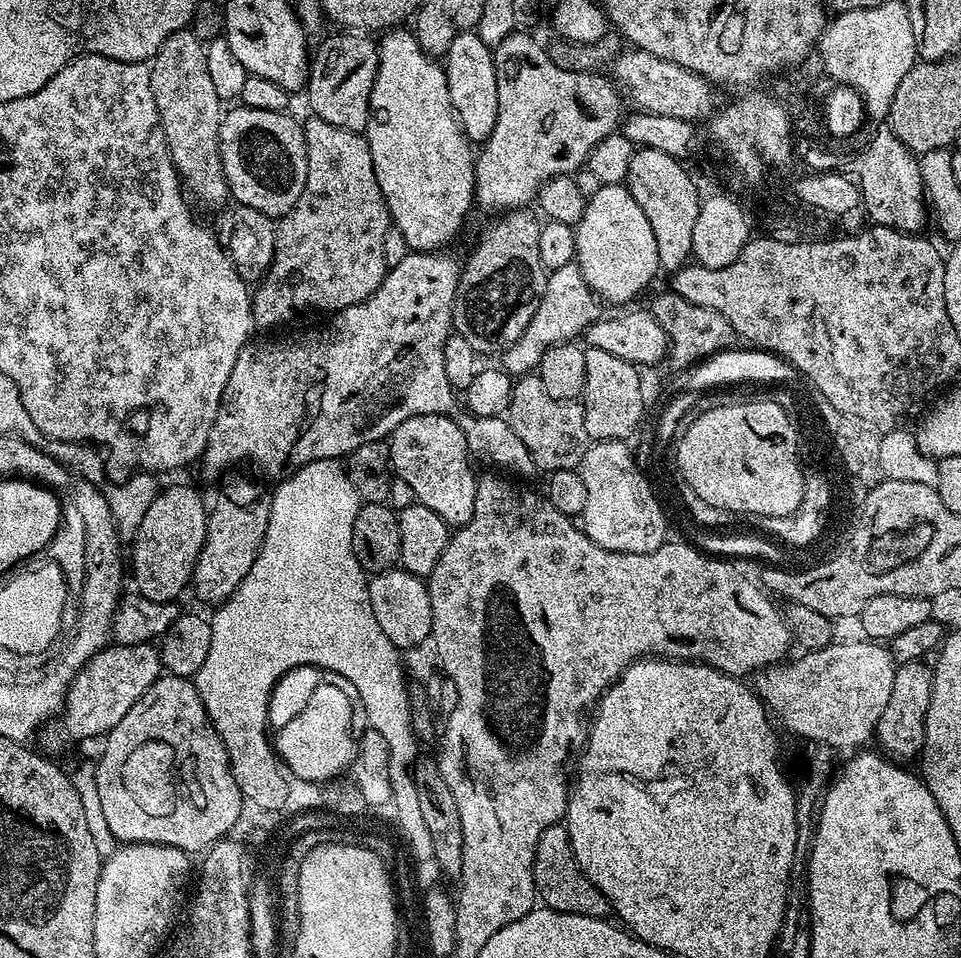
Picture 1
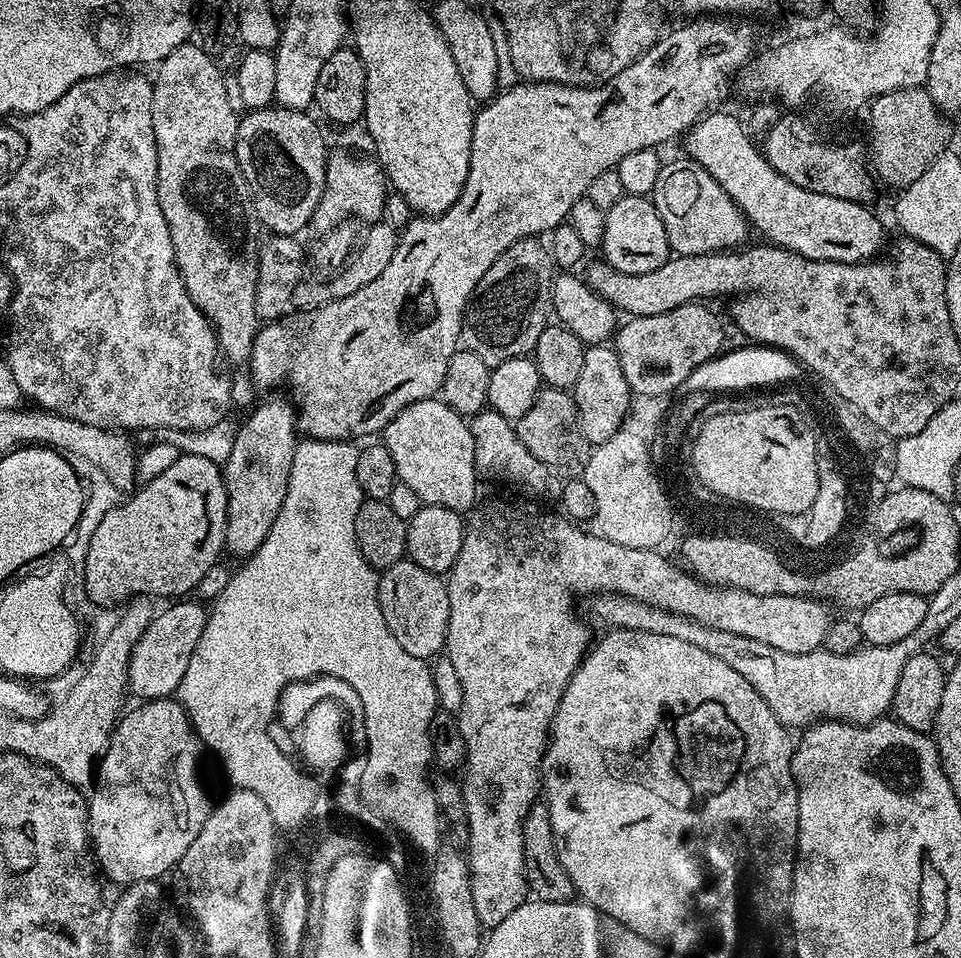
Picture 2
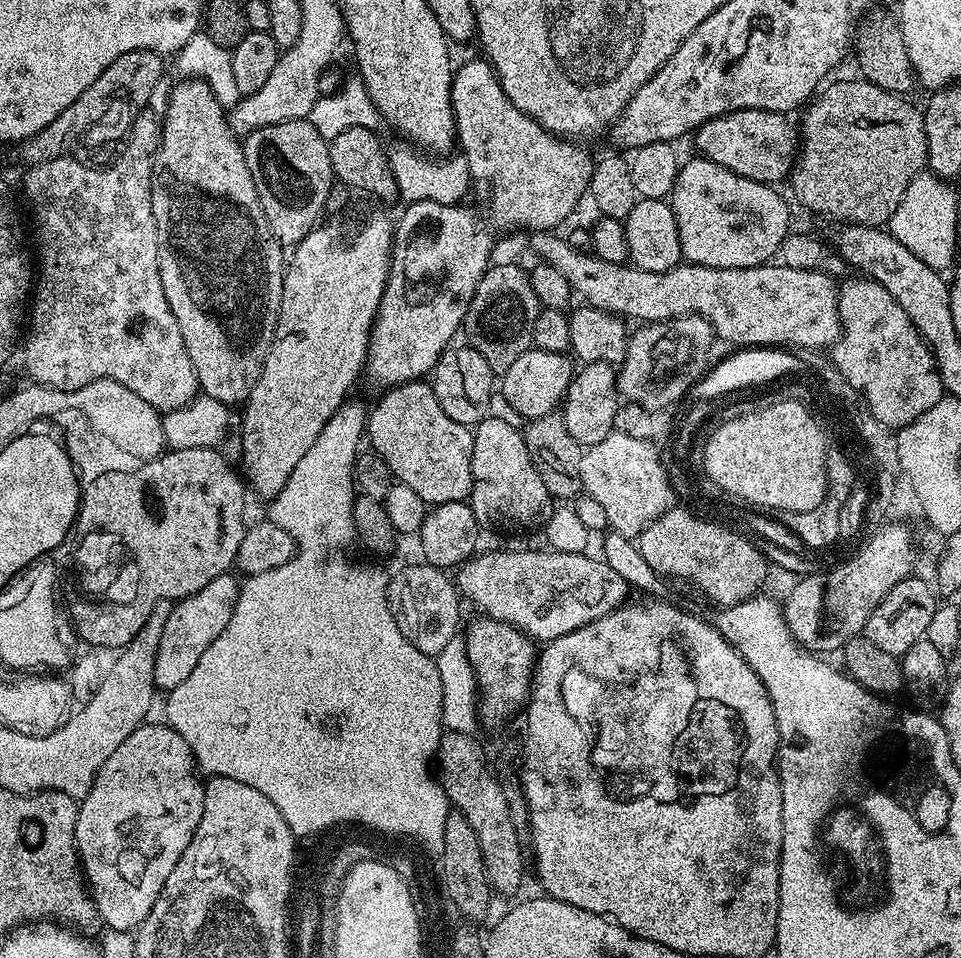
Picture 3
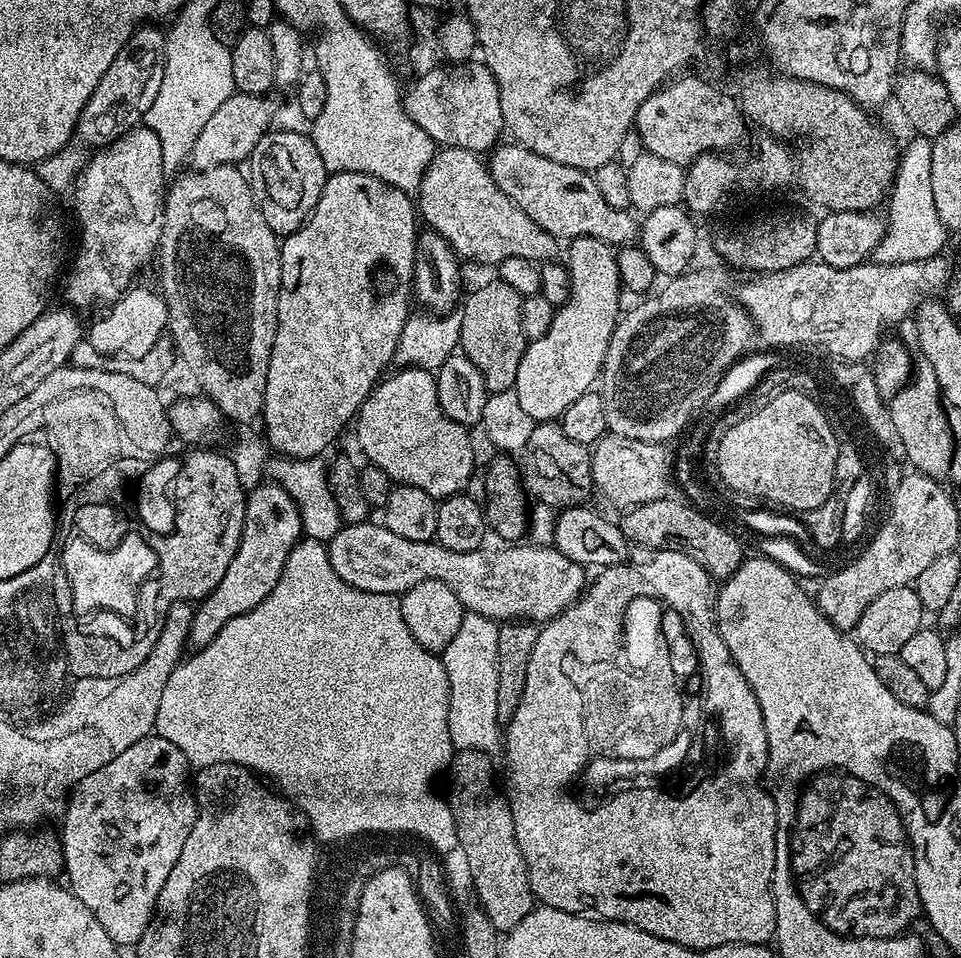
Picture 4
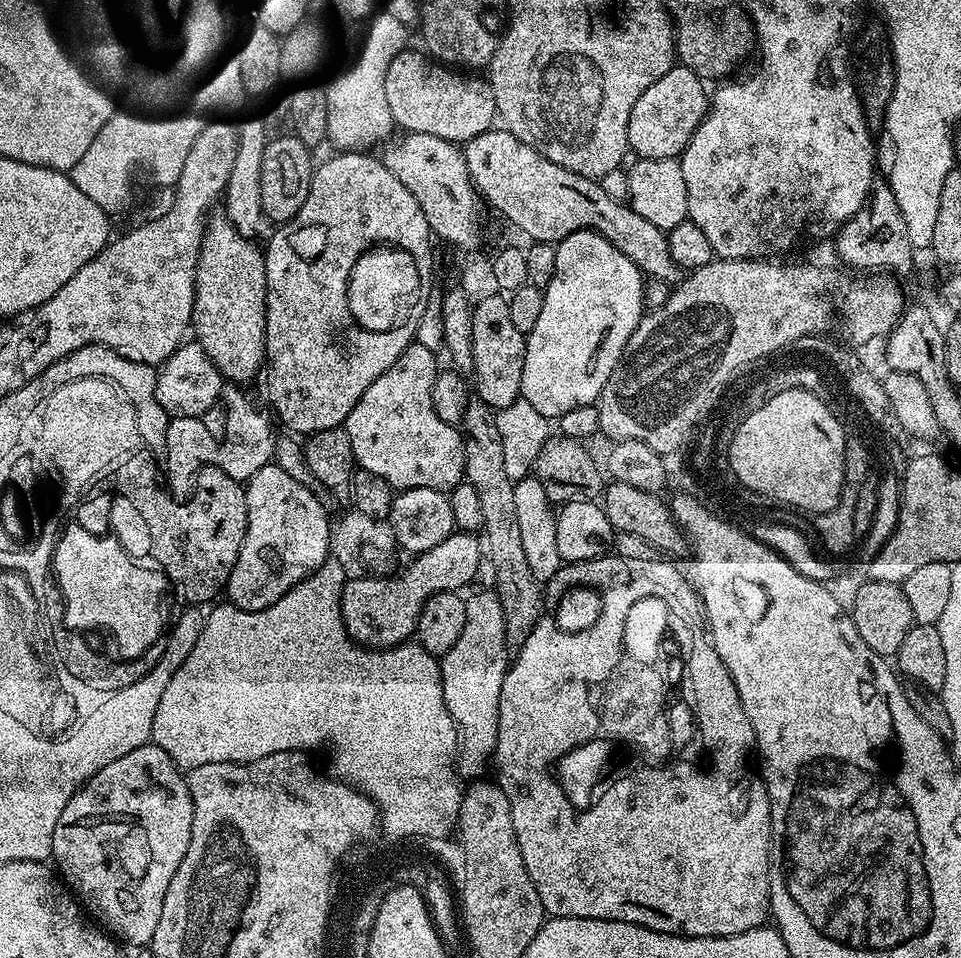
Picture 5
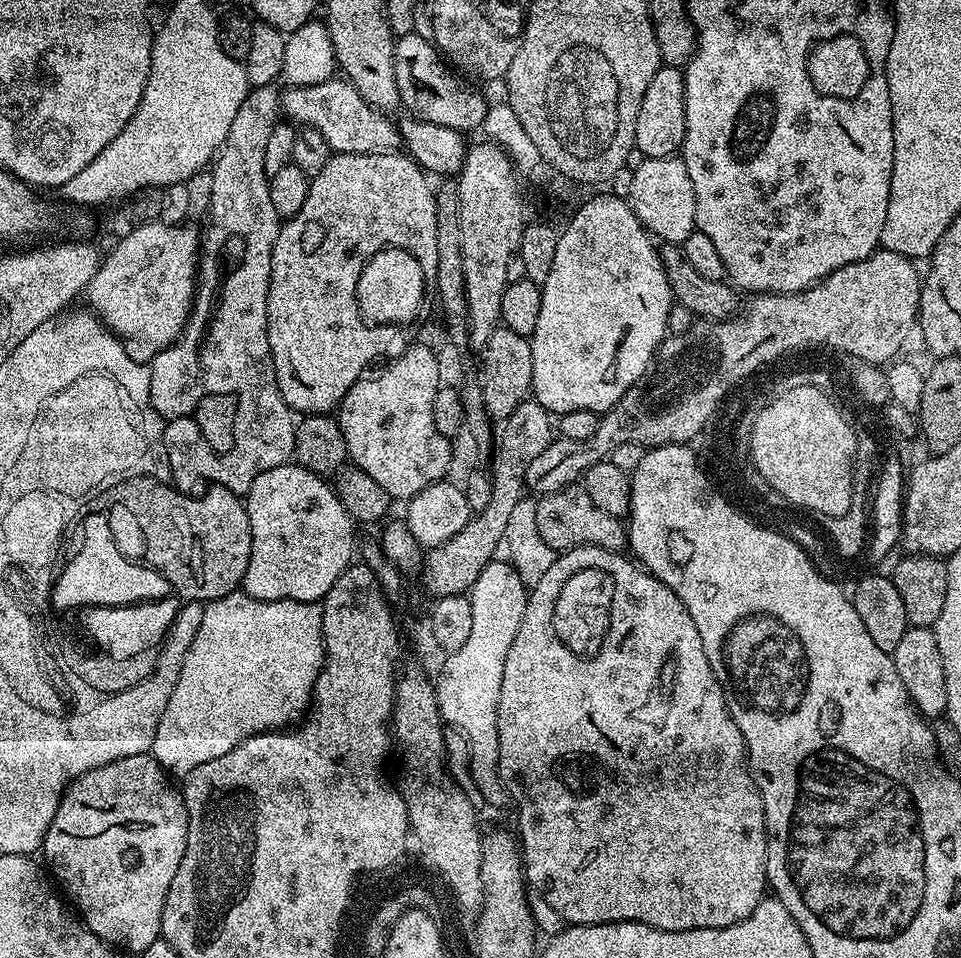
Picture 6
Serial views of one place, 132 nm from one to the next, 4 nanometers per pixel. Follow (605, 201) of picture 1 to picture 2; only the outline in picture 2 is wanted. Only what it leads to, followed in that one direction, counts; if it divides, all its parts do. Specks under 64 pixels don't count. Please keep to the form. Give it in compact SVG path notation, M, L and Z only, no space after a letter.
M624 195L614 206L604 213L605 230L602 243L602 256L611 268L619 272L634 274L650 274L650 270L658 270L670 258L666 226L662 226L662 218L658 218L658 210L652 205L648 196Z

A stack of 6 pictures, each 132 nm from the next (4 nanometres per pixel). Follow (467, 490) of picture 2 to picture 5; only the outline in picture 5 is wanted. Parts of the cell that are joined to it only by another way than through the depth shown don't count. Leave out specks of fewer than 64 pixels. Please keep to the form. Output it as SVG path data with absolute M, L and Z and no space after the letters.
M419 342L409 344L408 349L370 386L366 386L366 394L358 398L354 410L343 422L344 433L350 438L350 446L354 450L357 465L370 474L378 474L393 490L406 488L429 488L447 493L465 479L463 438L461 429L454 424L442 422L438 414L434 414L432 391L438 365L437 353L433 349L422 346Z

